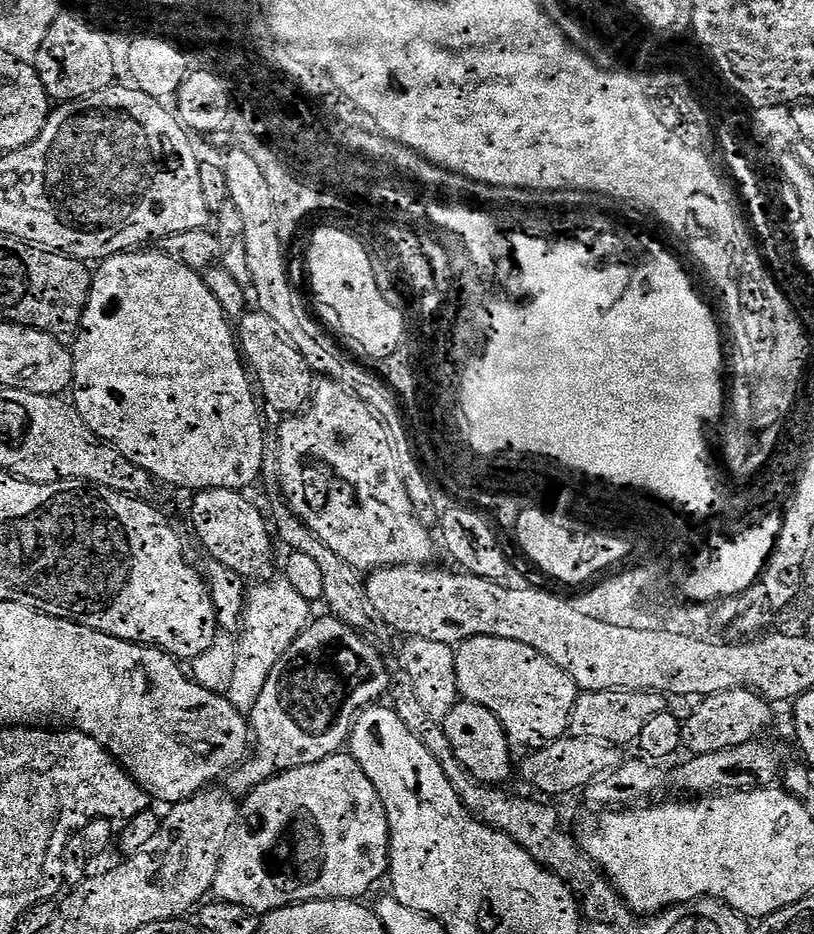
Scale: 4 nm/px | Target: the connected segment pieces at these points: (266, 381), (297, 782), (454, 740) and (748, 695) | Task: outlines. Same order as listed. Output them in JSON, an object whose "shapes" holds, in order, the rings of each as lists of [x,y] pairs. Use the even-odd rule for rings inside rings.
{"shapes":[[[[259,310],[245,312],[238,321],[238,344],[258,385],[263,403],[265,400],[274,411],[284,412],[280,414],[299,414],[308,407],[314,391],[312,368],[306,358],[298,354],[298,346],[294,346],[294,342],[286,338],[282,326],[278,326],[278,322],[270,318],[270,314]]],[[[351,754],[327,756],[310,766],[278,772],[273,780],[262,782],[243,797],[211,895],[246,906],[257,914],[311,900],[359,901],[380,879],[385,879],[389,846],[388,815],[378,790],[374,790],[374,782],[366,778]]],[[[461,699],[442,723],[446,730],[446,738],[450,738],[450,746],[458,762],[462,762],[462,766],[475,780],[500,786],[505,783],[503,780],[514,776],[514,760],[512,764],[511,752],[513,749],[510,747],[510,741],[504,734],[502,722],[498,722],[498,718],[490,714],[486,706],[478,706],[474,702]]],[[[747,688],[720,691],[705,697],[682,727],[682,746],[693,755],[713,753],[714,750],[744,745],[757,739],[772,720],[773,705],[763,696]]]]}

